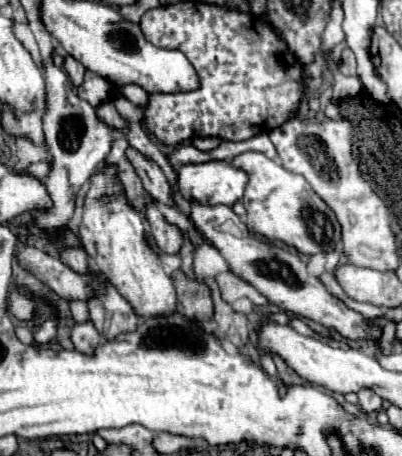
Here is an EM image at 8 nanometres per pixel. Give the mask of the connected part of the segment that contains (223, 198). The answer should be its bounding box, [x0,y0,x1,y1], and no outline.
[175,162,247,206]

